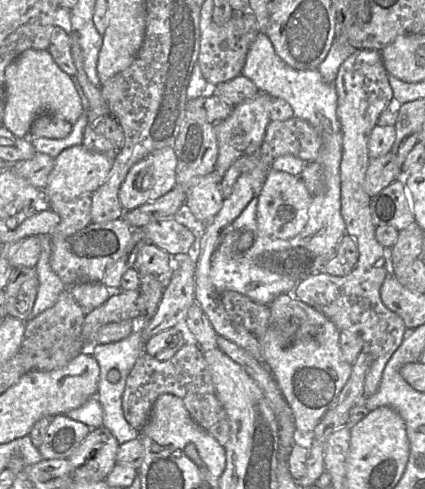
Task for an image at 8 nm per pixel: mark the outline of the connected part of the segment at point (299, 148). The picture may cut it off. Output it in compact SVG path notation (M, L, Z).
M293 116L285 121L269 122L259 152L262 162L270 167L276 158L288 154L304 162L316 161L319 158L321 146L320 133L309 122Z

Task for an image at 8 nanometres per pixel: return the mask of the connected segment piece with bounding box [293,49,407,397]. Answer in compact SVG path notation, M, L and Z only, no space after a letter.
M357 49L341 64L334 82L337 92L337 116L342 131L342 157L340 163L341 213L350 235L357 244L359 259L346 276L332 276L319 272L298 283L293 296L323 313L340 330L357 333L363 340L361 352L372 355L373 360L364 380L364 397L374 394L380 384L384 367L406 335L407 328L400 316L388 309L380 297L381 285L388 274L393 274L393 264L375 237L376 226L370 212L371 197L365 192L364 182L370 162L368 139L377 120L387 105L393 101L380 51Z

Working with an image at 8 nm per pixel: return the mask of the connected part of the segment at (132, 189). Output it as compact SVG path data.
M173 147L156 150L128 171L118 199L124 211L153 202L177 186L177 159Z

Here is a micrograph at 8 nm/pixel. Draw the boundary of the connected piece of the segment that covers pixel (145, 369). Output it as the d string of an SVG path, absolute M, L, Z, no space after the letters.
M188 337L185 345L169 360L158 361L143 353L127 377L122 396L122 409L127 422L138 432L150 419L152 407L162 394L180 398L191 418L224 448L230 440L230 424L219 402L203 351Z

